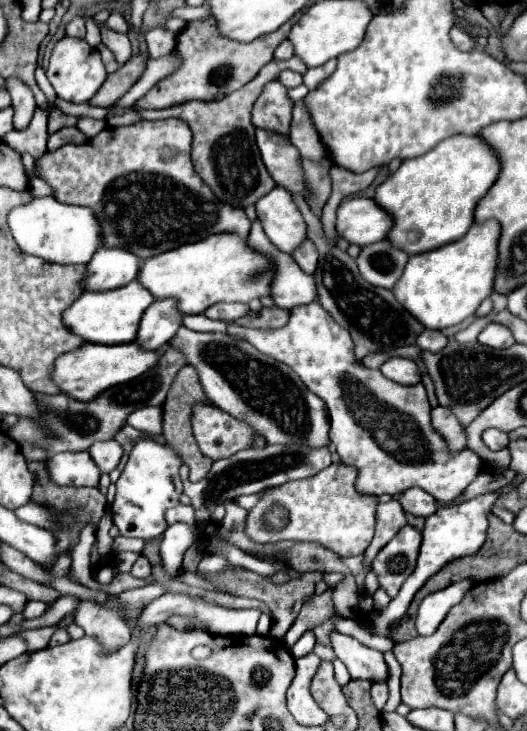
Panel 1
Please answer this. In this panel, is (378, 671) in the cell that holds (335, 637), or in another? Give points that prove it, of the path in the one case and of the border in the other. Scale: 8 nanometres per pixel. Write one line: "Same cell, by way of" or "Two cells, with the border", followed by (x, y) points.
Same cell, by way of (376, 669)

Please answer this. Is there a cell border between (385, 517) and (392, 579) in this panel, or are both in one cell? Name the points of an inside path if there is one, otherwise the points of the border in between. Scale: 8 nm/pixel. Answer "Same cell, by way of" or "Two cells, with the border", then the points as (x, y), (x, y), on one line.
Two cells, with the border (371, 568), (378, 552), (407, 523)

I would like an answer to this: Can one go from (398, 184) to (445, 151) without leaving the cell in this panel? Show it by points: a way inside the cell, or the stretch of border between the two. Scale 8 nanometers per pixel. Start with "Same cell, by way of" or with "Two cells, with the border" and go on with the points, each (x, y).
Same cell, by way of (432, 173)

